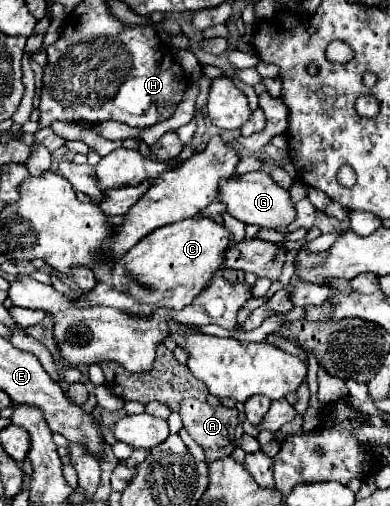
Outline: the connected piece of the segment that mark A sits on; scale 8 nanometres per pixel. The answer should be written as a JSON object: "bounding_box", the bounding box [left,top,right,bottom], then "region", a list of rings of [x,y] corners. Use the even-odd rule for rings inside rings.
{"bounding_box":[180,400,238,462],"region":[[[186,400],[180,406],[184,428],[204,448],[206,462],[234,452],[238,410],[212,406],[206,400]]]}

